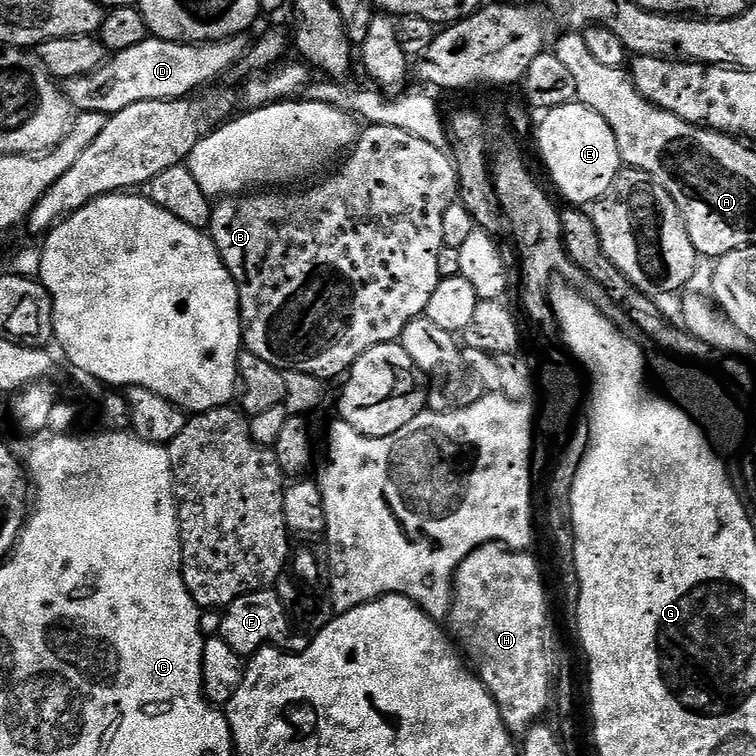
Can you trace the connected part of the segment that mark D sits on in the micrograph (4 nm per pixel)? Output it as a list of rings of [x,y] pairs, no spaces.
[[[241,34],[228,40],[213,40],[210,44],[179,44],[149,38],[105,59],[90,74],[63,81],[62,91],[77,113],[97,112],[106,118],[118,110],[126,110],[126,106],[134,106],[134,102],[182,100],[208,86],[203,84],[218,79],[235,64],[239,65],[250,48],[248,38]]]

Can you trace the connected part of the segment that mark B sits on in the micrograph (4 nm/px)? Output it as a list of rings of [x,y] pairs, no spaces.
[[[368,124],[363,131],[359,133],[358,139],[352,145],[350,151],[343,157],[344,165],[337,170],[333,176],[325,175],[321,184],[316,184],[313,188],[308,188],[305,192],[296,192],[300,190],[260,190],[255,194],[241,194],[239,196],[230,196],[221,199],[219,203],[213,207],[212,222],[210,225],[210,235],[212,237],[212,245],[218,250],[218,254],[222,258],[224,268],[230,270],[230,274],[234,278],[234,282],[238,286],[238,298],[240,299],[240,326],[242,329],[242,344],[245,349],[254,354],[258,354],[258,358],[262,358],[262,362],[270,362],[270,366],[279,368],[284,372],[301,372],[302,374],[314,374],[318,378],[322,378],[325,382],[332,382],[335,376],[343,377],[351,368],[358,358],[362,358],[362,354],[366,354],[366,350],[370,350],[379,344],[390,344],[401,339],[403,331],[406,330],[407,324],[412,320],[423,317],[428,310],[430,302],[430,294],[434,294],[434,290],[438,286],[438,282],[442,278],[438,270],[438,254],[442,254],[444,249],[444,239],[442,238],[442,214],[446,214],[446,210],[450,210],[450,206],[457,199],[458,185],[456,183],[456,165],[449,153],[443,148],[432,146],[429,142],[424,142],[420,138],[416,138],[414,134],[408,134],[405,130],[400,130],[395,126],[386,126],[378,124]]]

